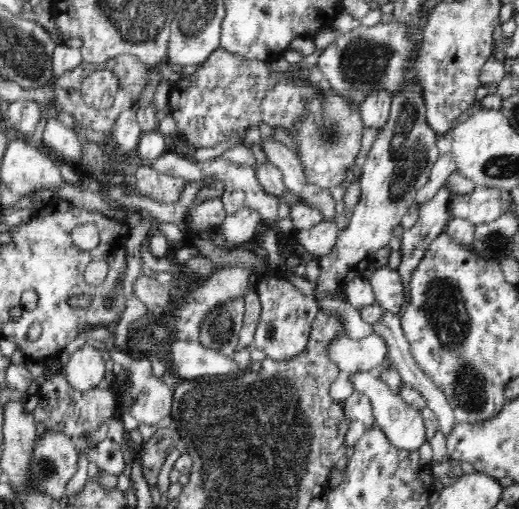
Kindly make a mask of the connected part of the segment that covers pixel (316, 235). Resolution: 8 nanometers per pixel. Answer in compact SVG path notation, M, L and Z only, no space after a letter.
M323 220L308 229L293 232L298 243L306 252L316 258L324 257L335 246L337 235L340 233L336 221Z

